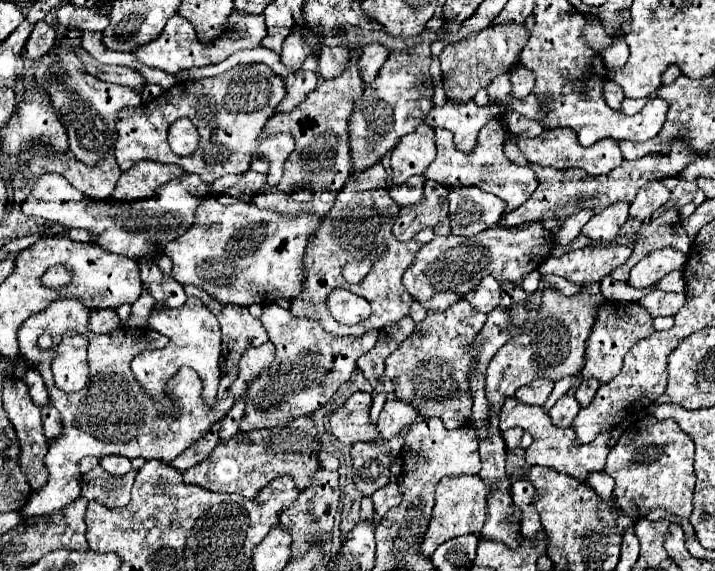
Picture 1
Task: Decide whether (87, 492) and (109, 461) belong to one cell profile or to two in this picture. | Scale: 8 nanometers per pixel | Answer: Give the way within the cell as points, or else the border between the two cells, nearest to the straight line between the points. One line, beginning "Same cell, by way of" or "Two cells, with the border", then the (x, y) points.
Two cells, with the border (99, 465), (102, 468), (104, 468), (106, 472), (109, 472), (110, 474), (116, 476), (123, 476), (124, 474), (130, 472), (131, 469)

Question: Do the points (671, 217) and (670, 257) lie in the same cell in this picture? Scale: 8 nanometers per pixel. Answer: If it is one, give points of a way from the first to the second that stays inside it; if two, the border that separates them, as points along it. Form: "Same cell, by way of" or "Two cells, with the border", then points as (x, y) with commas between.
Two cells, with the border (628, 283), (632, 268), (642, 258), (648, 257), (652, 252), (666, 246), (671, 246), (676, 248), (676, 250), (687, 253)

